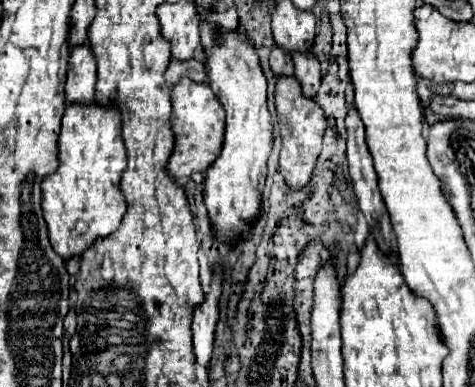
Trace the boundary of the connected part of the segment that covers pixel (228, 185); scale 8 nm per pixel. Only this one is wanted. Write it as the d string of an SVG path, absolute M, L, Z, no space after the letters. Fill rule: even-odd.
M219 29L217 43L211 45L209 49L203 49L203 57L205 57L209 87L213 89L213 93L217 95L217 99L221 101L227 113L223 149L205 175L205 205L211 217L215 237L219 241L229 243L233 237L239 239L243 235L243 231L255 221L261 209L261 189L265 185L265 175L267 175L265 163L273 145L271 115L267 111L267 79L261 71L259 55L257 55L257 49L253 47L253 41L241 29Z

